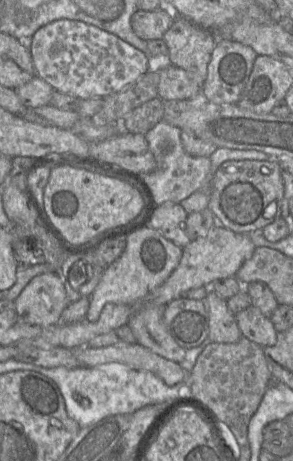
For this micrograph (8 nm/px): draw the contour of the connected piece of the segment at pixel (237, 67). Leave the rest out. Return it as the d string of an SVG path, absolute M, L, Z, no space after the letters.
M217 39L201 88L201 97L214 104L237 104L257 56L249 46Z

